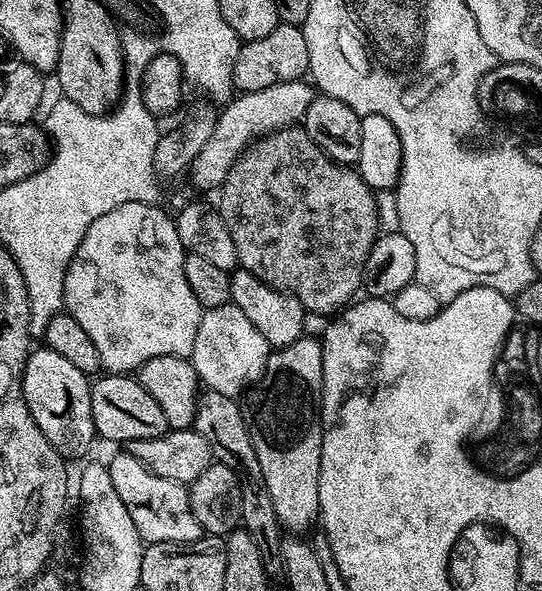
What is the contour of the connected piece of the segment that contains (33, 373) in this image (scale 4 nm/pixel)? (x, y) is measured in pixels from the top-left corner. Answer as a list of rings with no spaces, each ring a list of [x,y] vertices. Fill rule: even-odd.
[[[35,347],[27,356],[23,372],[23,394],[29,415],[33,415],[33,423],[41,427],[41,435],[45,435],[45,439],[49,439],[49,443],[65,459],[85,456],[91,444],[97,441],[91,387],[88,374],[77,371],[77,367],[73,367],[69,359],[57,355],[57,351]]]

